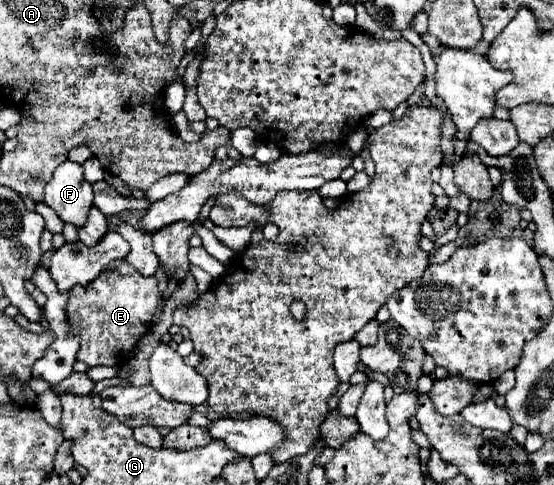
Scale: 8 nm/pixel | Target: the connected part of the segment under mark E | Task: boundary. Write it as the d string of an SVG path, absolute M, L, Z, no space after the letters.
M127 262L117 264L113 270L103 272L87 286L71 288L67 302L67 318L71 332L81 338L77 360L87 366L125 366L131 350L149 332L153 314L159 302L159 288L155 276L141 276Z

